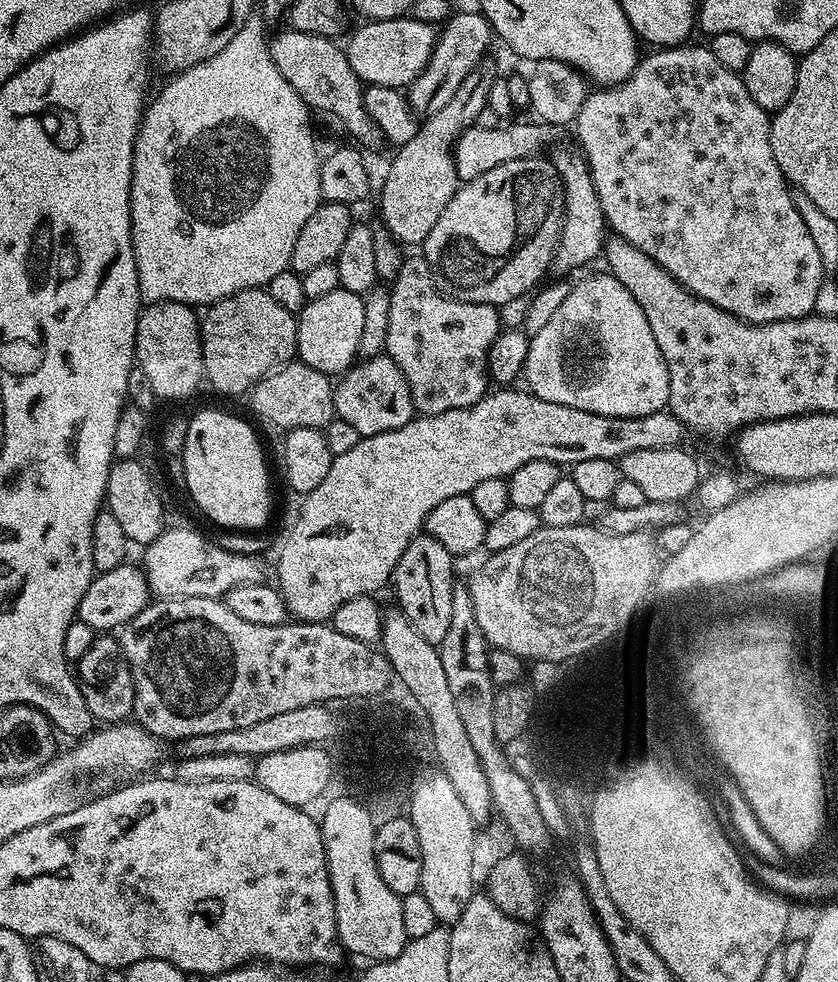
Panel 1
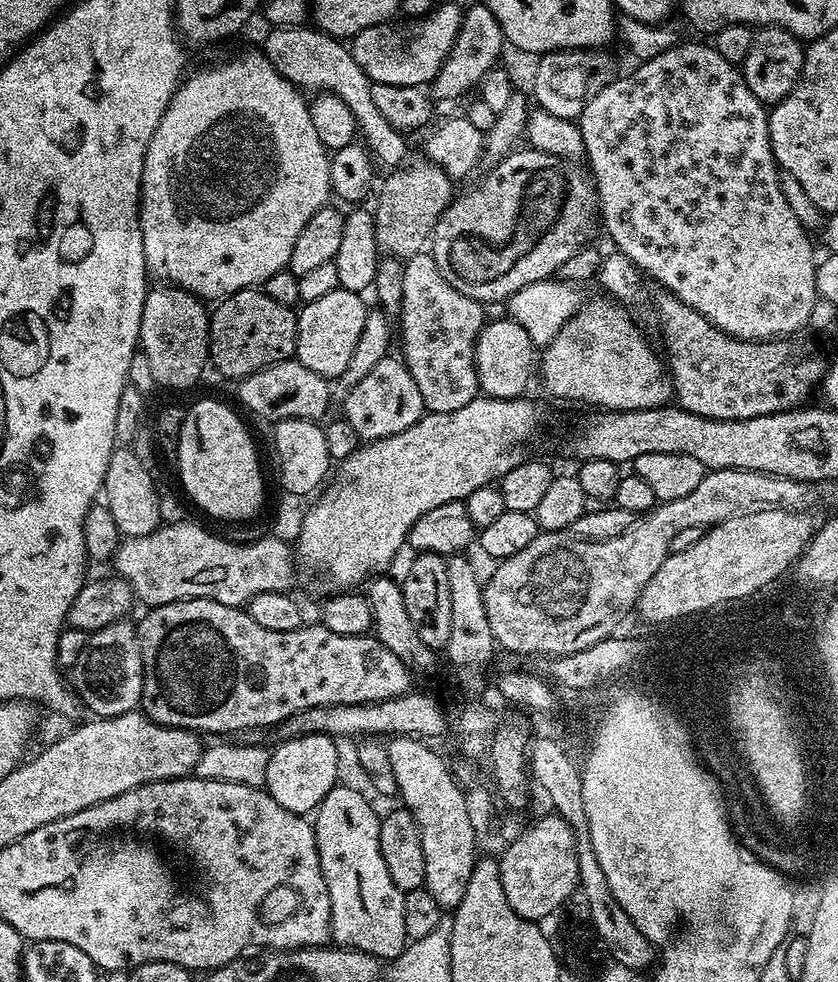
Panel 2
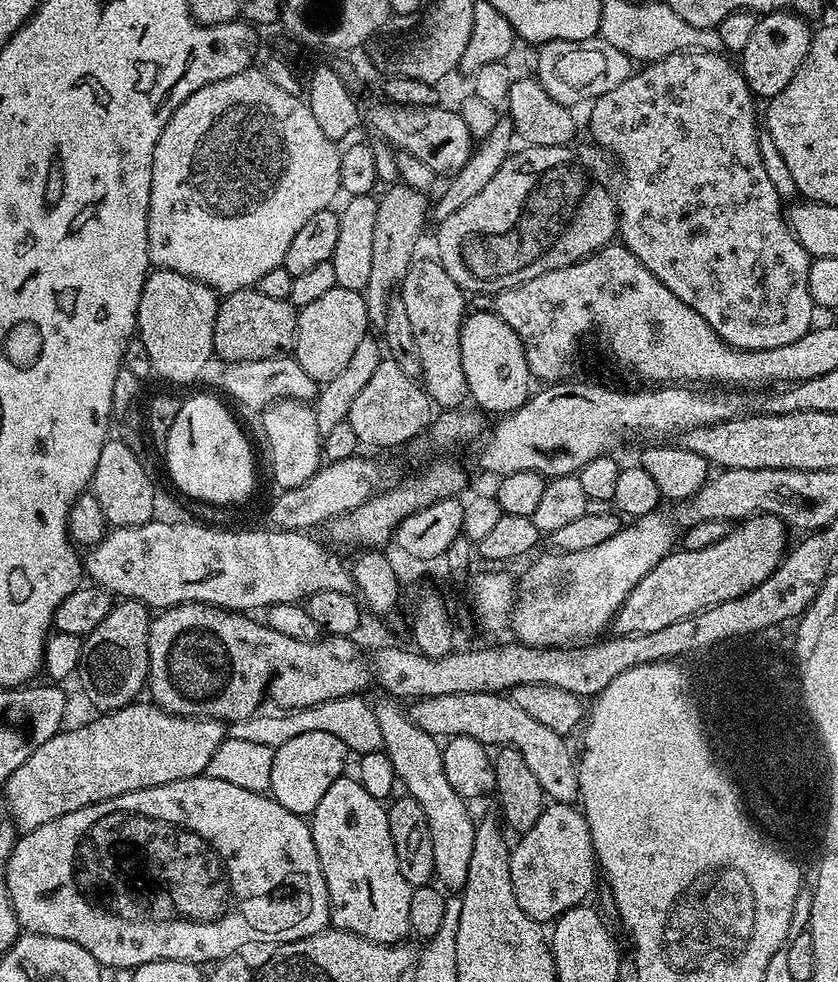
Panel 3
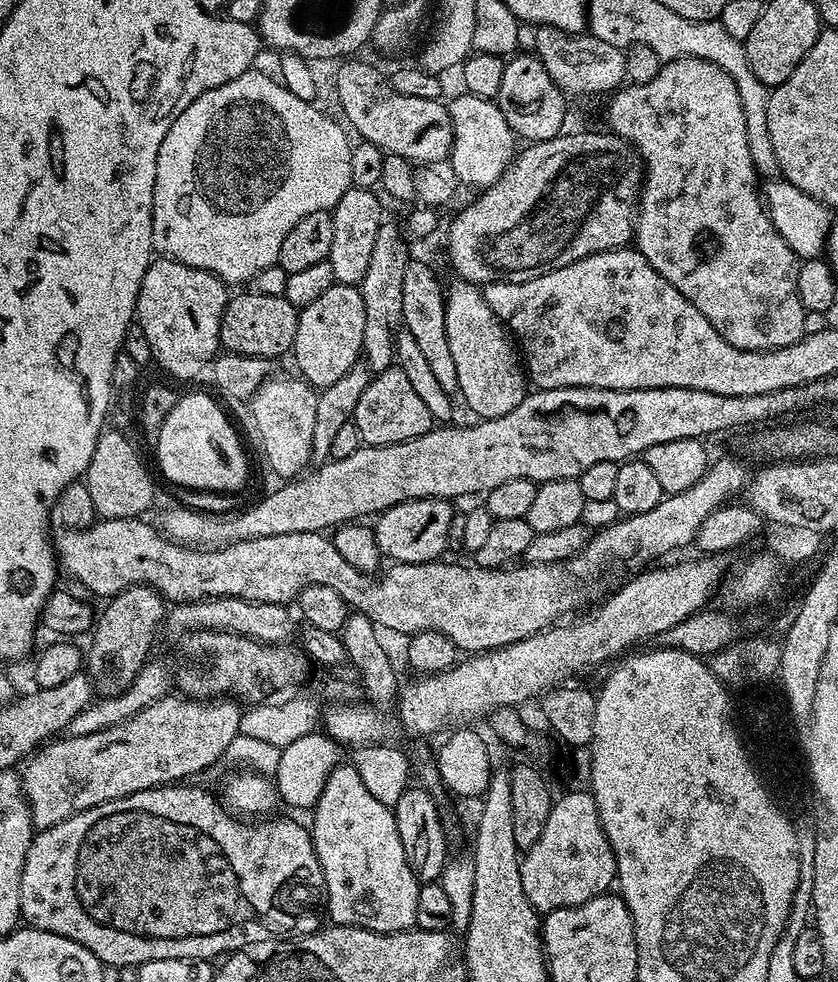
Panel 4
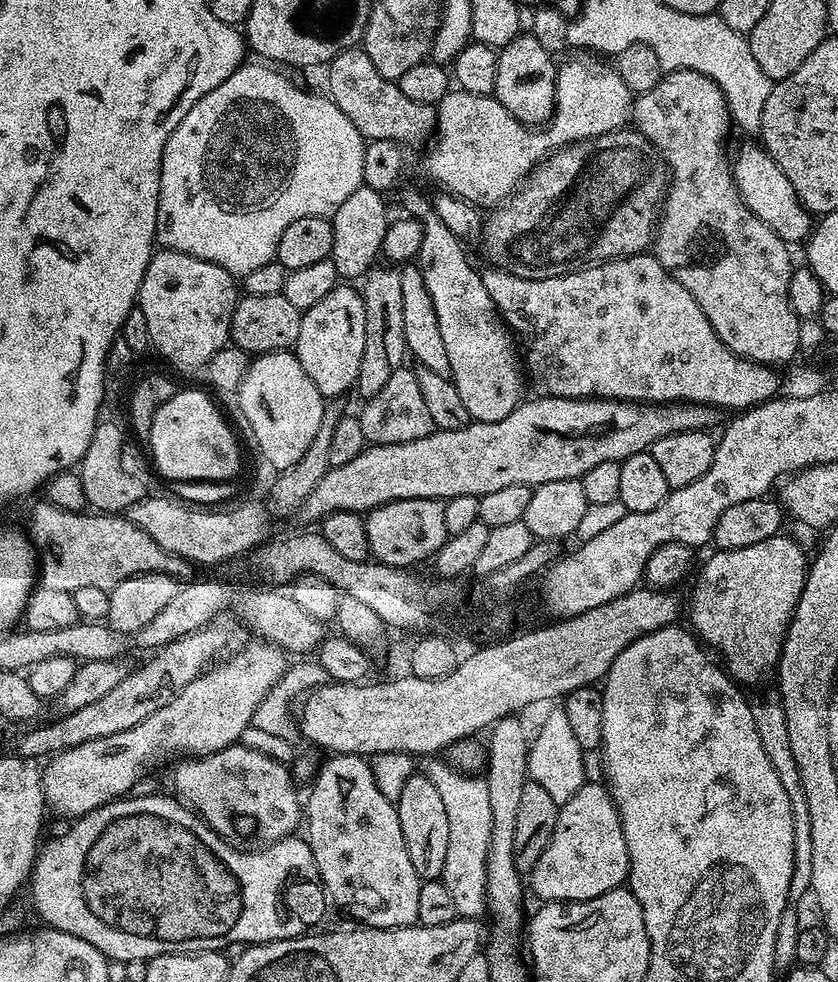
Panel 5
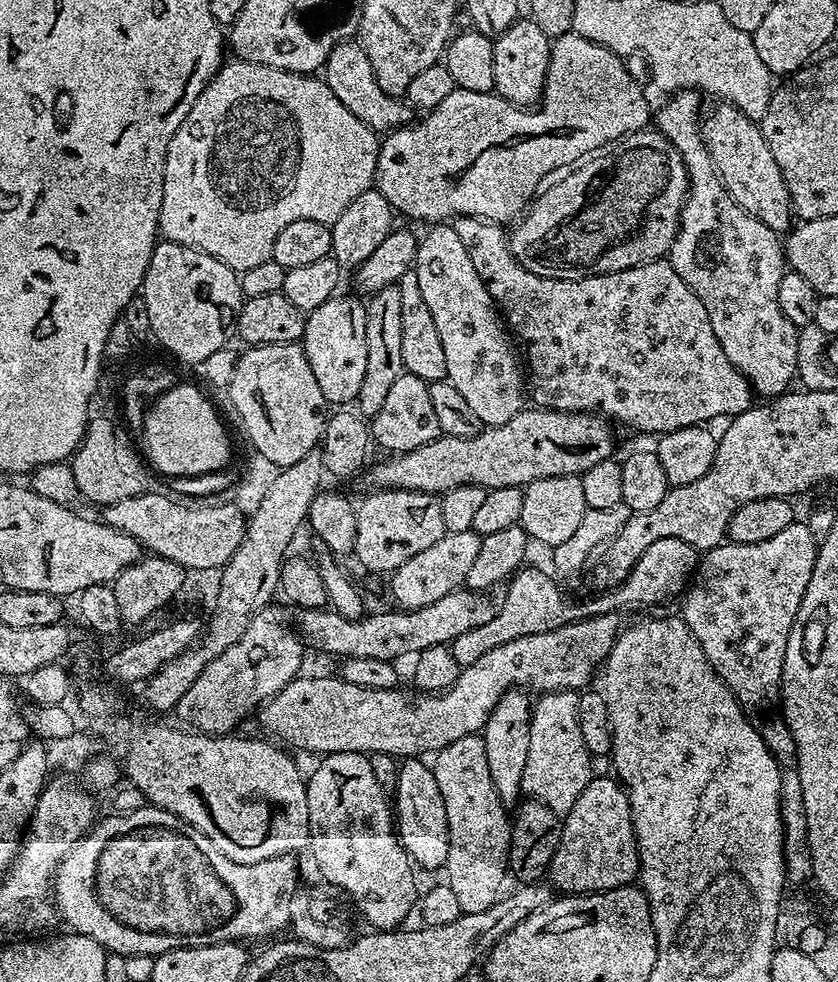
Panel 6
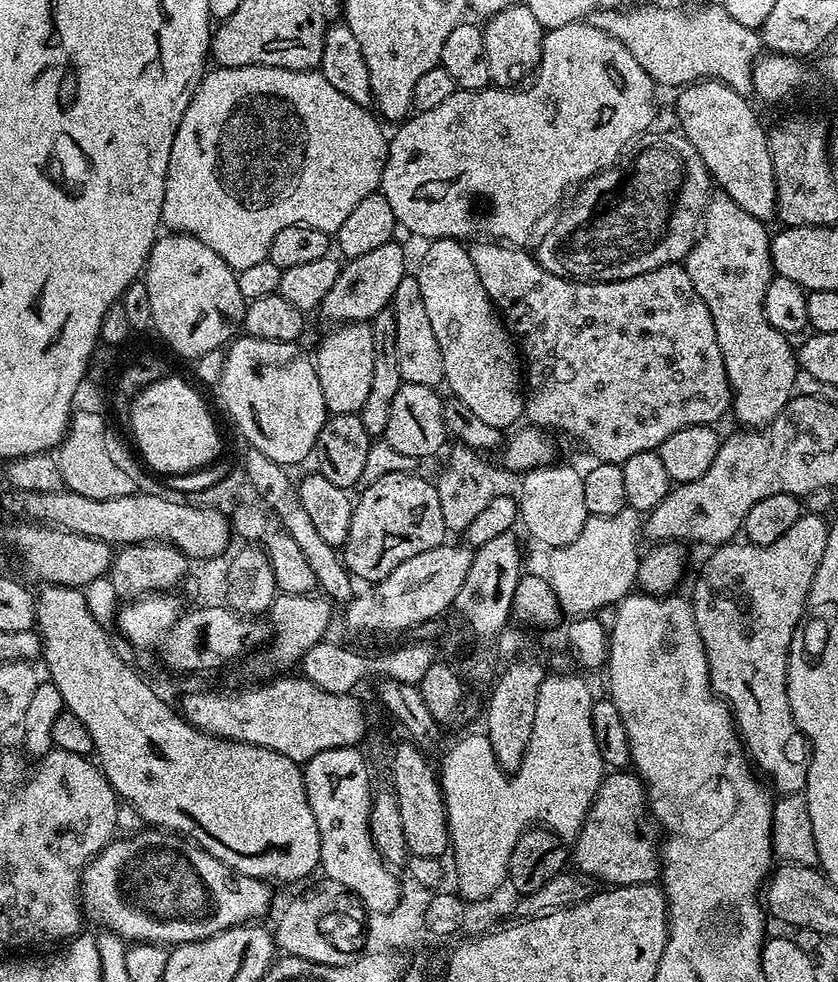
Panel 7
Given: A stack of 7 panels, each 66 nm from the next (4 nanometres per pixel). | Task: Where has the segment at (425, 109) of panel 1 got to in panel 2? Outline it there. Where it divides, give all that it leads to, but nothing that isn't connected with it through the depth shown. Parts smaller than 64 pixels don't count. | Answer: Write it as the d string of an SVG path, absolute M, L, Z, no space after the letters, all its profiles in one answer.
M476 2L463 9L460 32L457 34L453 48L446 57L444 65L438 70L437 76L430 83L430 96L433 101L456 100L468 91L475 89L480 79L491 68L497 67L500 51L506 48L506 41L502 30L498 26L498 18L490 14L484 3Z

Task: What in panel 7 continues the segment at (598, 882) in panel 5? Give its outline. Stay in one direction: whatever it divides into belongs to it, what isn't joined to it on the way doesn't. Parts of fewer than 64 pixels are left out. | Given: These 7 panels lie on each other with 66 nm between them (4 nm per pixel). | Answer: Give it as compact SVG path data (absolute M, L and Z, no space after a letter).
M632 770L609 771L571 845L571 863L576 863L573 865L580 875L590 876L604 886L651 884L660 875L658 840L652 837L652 828L654 824L640 777Z

